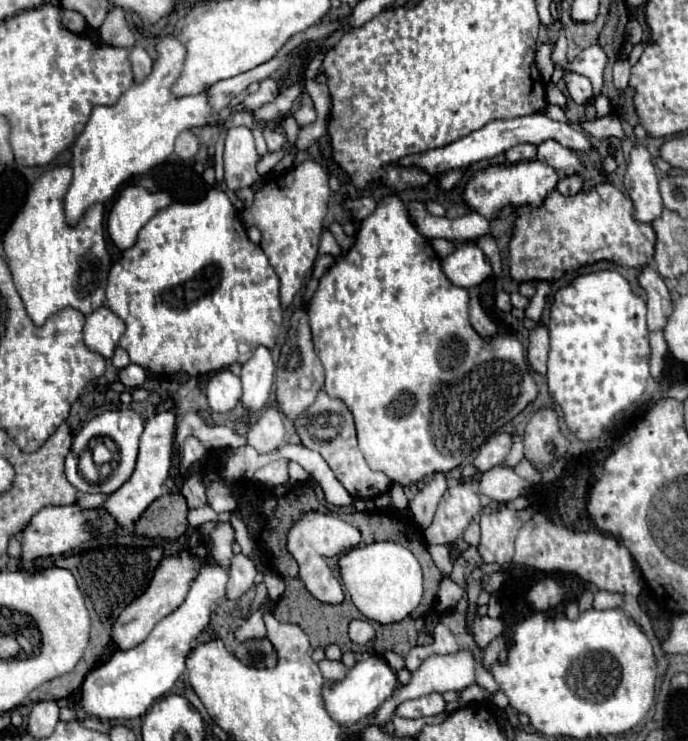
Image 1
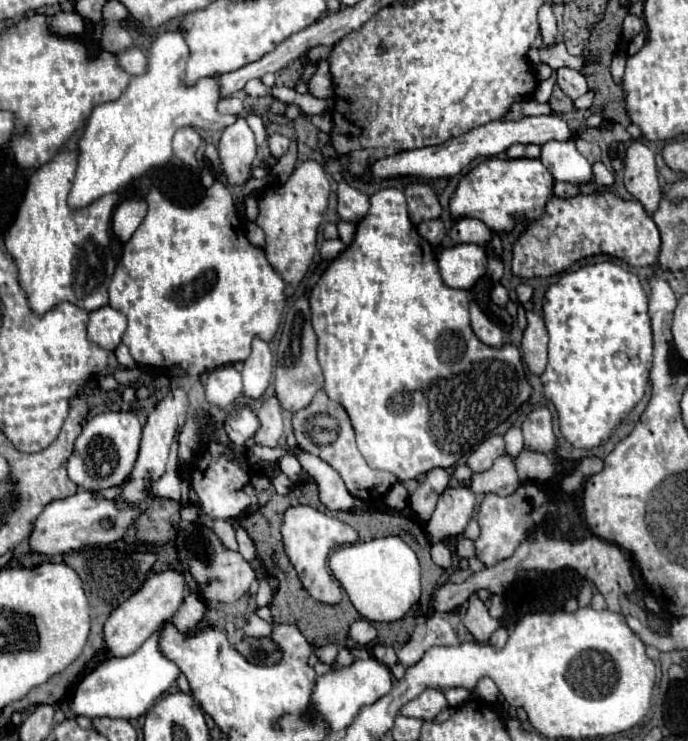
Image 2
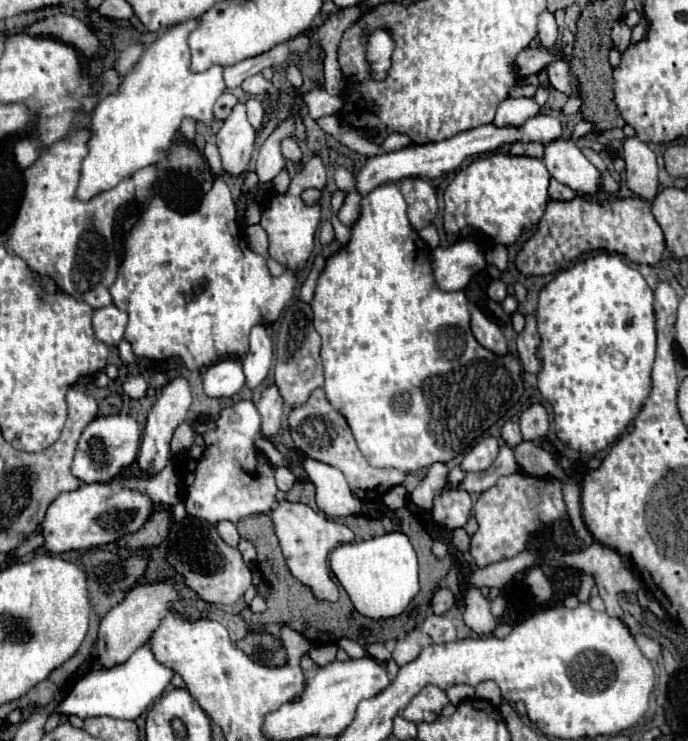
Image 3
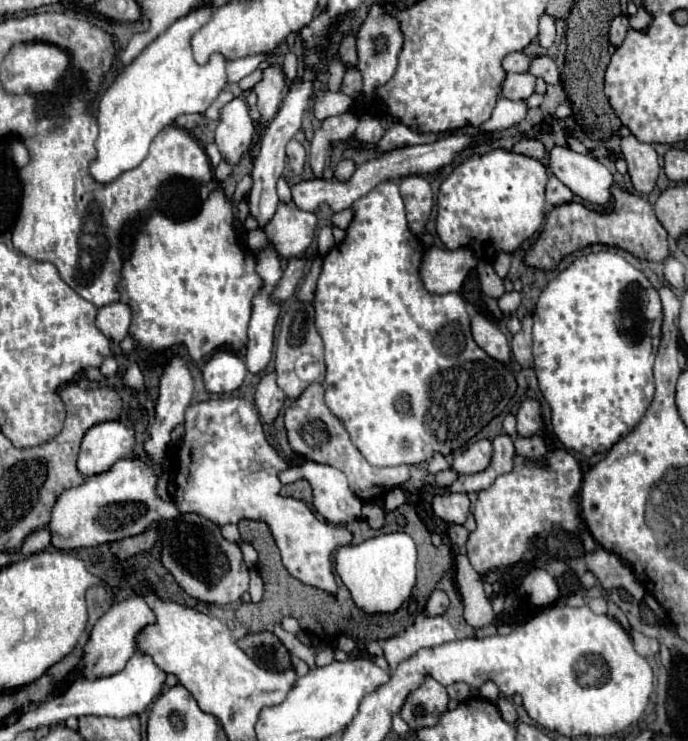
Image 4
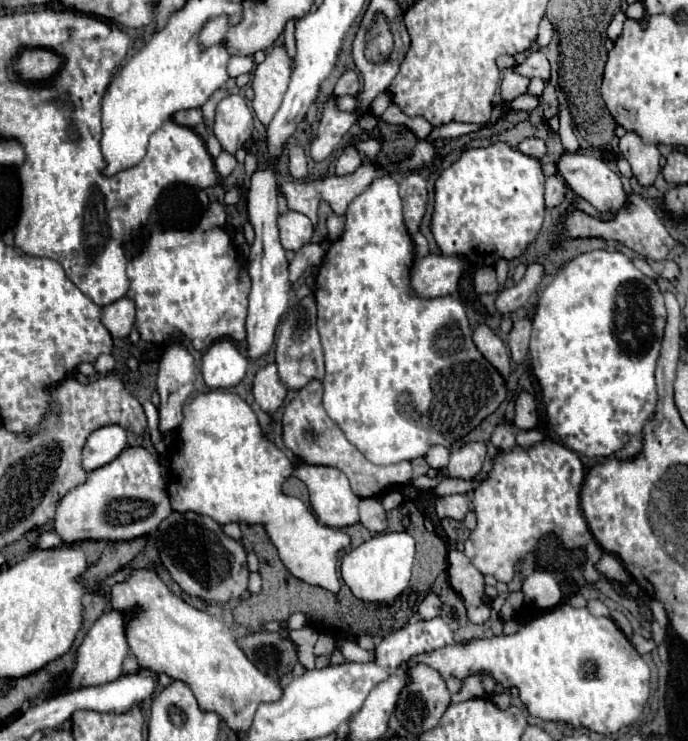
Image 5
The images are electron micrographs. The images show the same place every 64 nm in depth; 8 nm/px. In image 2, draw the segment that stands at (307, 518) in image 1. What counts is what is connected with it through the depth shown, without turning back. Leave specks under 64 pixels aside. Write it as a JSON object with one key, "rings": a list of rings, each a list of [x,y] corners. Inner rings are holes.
{"rings":[[[296,506],[296,508],[288,508],[284,514],[282,538],[284,538],[284,550],[292,566],[296,568],[300,582],[310,592],[310,596],[324,604],[338,604],[342,598],[342,590],[340,590],[338,580],[332,576],[328,568],[328,558],[332,550],[358,542],[358,532],[346,522],[326,516],[310,506]]]}

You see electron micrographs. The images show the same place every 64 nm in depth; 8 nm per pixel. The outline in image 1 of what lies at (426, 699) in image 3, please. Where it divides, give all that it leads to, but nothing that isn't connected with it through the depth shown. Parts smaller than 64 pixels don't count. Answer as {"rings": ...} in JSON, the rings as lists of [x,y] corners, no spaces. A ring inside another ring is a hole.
{"rings":[[[428,694],[414,700],[406,700],[396,708],[396,716],[400,718],[422,718],[422,716],[436,716],[444,712],[444,698],[442,694]]]}

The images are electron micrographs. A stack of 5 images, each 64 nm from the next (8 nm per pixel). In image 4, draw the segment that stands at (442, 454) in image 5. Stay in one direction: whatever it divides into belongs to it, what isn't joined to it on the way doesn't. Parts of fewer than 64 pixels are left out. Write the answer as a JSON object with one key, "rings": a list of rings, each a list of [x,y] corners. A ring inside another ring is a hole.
{"rings":[[[434,454],[434,456],[428,460],[428,472],[430,472],[430,474],[438,474],[438,472],[442,472],[442,470],[446,470],[446,468],[450,468],[450,464],[448,464],[448,458],[444,458],[442,454]]]}

